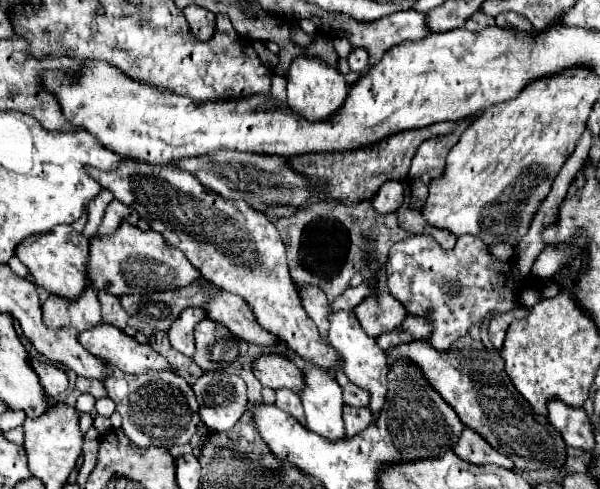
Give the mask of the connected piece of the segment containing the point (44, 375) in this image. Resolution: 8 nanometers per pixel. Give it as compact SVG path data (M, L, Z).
M31 358L29 364L39 374L39 380L41 380L49 398L55 398L57 394L61 394L67 388L69 380L67 380L67 374L65 374L63 368L55 366L55 364L49 364L49 362L43 362L39 358Z

